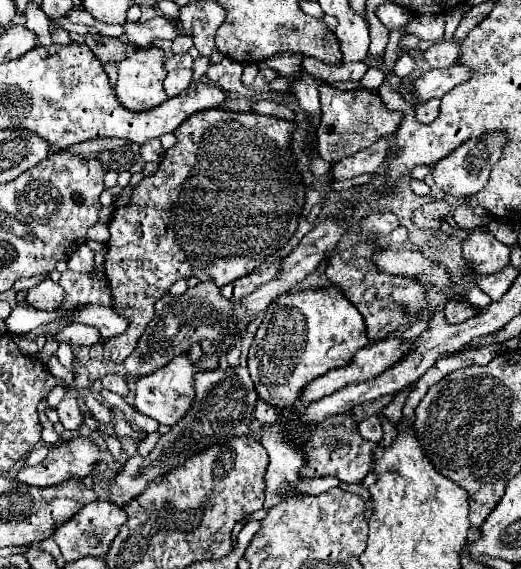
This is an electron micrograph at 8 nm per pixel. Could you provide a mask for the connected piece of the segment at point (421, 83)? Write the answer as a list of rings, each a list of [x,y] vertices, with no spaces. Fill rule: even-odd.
[[[454,63],[452,67],[446,69],[430,69],[428,73],[414,81],[414,91],[418,95],[418,101],[428,101],[432,97],[442,99],[456,85],[470,81],[472,75],[474,69],[462,63]]]

